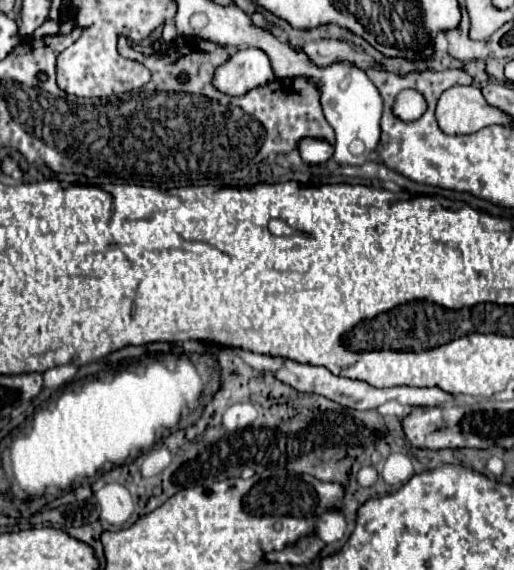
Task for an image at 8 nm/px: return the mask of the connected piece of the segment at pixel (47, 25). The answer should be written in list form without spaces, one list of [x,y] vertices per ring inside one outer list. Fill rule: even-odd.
[[[47,19],[31,37],[27,37],[27,41],[35,39],[35,37],[45,37],[45,35],[57,35],[57,33],[59,33],[59,23],[53,19]]]

